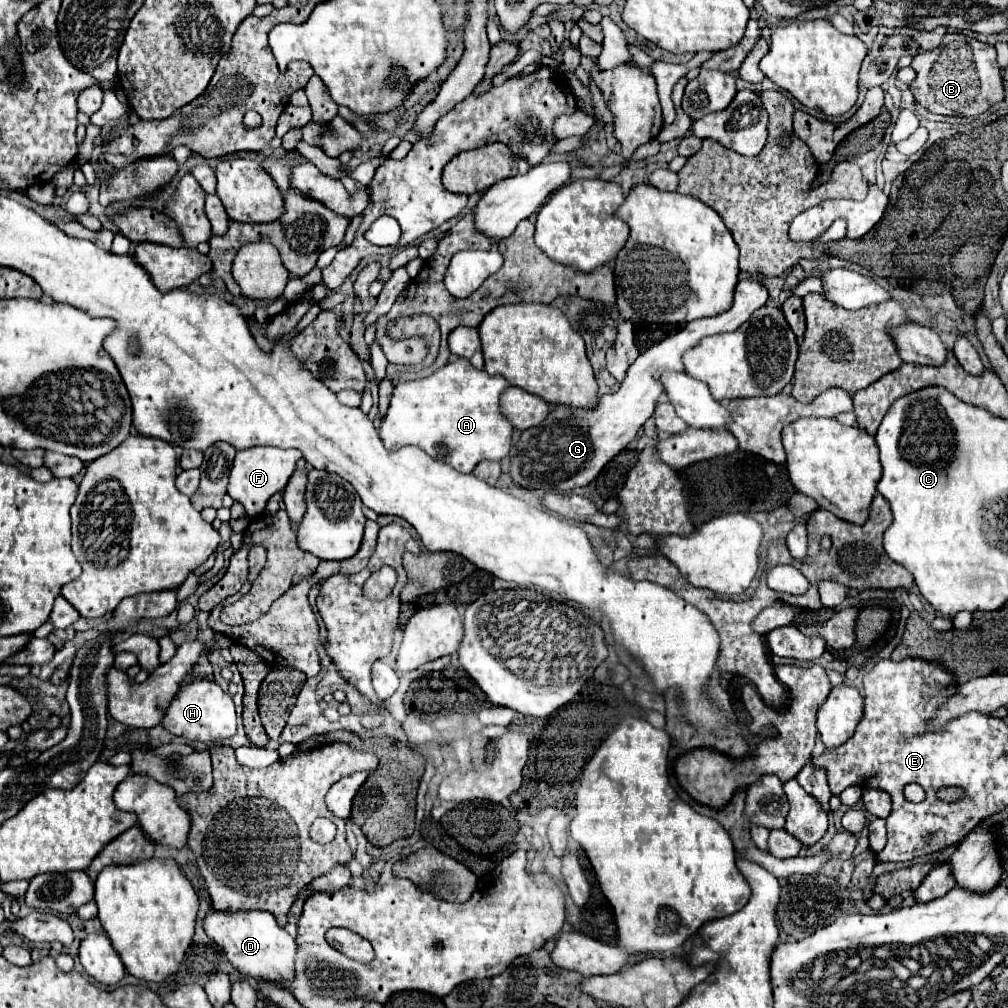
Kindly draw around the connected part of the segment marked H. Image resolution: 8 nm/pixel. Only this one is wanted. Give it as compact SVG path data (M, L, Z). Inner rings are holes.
M194 679L180 687L160 723L168 733L190 741L226 741L236 733L234 701L212 679Z

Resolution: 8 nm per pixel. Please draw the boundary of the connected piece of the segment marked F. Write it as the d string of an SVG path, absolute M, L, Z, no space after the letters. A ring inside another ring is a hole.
M256 446L252 449L244 449L244 451L238 451L236 453L236 459L234 459L234 465L232 465L232 471L230 471L230 481L228 481L228 495L242 503L246 513L250 517L258 517L268 499L282 491L290 479L290 475L294 473L296 469L296 461L302 457L297 449L282 449L272 446Z

